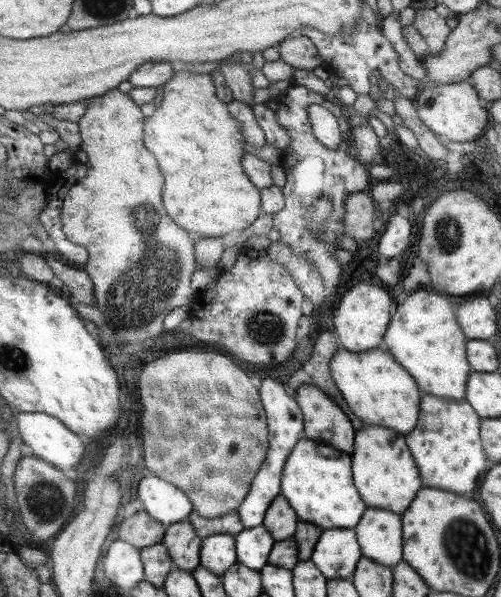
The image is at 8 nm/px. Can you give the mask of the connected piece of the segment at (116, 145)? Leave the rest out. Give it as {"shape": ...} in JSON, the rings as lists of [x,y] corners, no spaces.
{"shape":[[[118,88],[111,89],[104,95],[96,96],[91,99],[88,104],[86,112],[78,121],[82,130],[83,142],[80,149],[85,151],[88,155],[87,166],[89,169],[88,175],[82,178],[78,185],[75,185],[65,198],[63,207],[63,228],[70,241],[76,245],[83,245],[89,249],[89,261],[86,263],[86,271],[90,275],[94,286],[96,286],[96,303],[95,305],[101,311],[104,321],[104,329],[111,330],[120,338],[127,337],[129,343],[132,345],[142,345],[142,343],[150,343],[150,339],[155,339],[158,335],[165,333],[164,319],[180,305],[191,305],[194,298],[194,291],[192,290],[192,275],[198,269],[198,261],[196,255],[195,236],[191,235],[186,228],[178,225],[169,212],[164,207],[165,203],[162,201],[162,193],[164,193],[164,175],[160,173],[160,164],[155,158],[155,155],[145,146],[145,117],[142,109],[138,106],[128,93],[122,93]]]}

